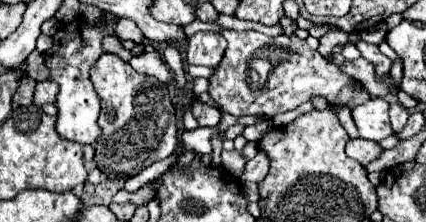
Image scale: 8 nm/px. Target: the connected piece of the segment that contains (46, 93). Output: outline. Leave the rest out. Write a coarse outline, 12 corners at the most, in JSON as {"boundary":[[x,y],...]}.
{"boundary":[[40,81],[34,93],[34,105],[54,103],[58,85]]}

